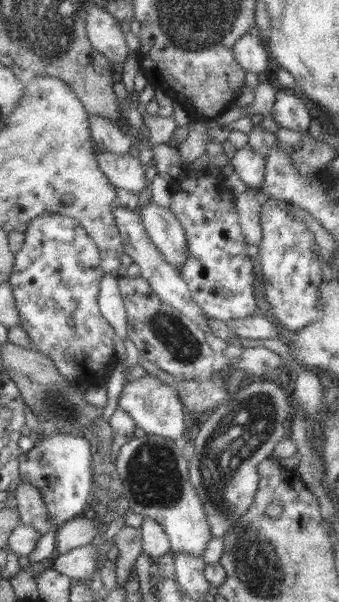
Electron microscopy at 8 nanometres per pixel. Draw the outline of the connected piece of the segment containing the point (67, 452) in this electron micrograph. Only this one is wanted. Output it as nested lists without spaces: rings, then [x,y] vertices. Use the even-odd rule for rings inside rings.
[[[49,431],[35,442],[32,450],[20,456],[19,466],[19,479],[28,481],[31,488],[41,495],[54,526],[60,526],[88,512],[94,477],[92,450],[84,437]]]

